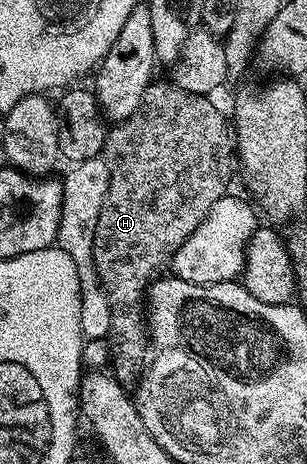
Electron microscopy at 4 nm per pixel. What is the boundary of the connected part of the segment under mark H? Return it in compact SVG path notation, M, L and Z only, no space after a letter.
M151 81L148 89L144 89L144 101L140 101L140 109L132 117L113 124L106 132L108 193L104 197L104 209L100 209L94 238L94 264L112 313L109 366L114 380L127 389L137 388L152 355L148 319L144 314L148 288L159 278L158 270L169 264L176 249L196 233L196 225L208 217L212 205L228 193L230 163L232 167L232 131L227 116L225 119L213 103L215 100L188 93L172 81L158 82Z

